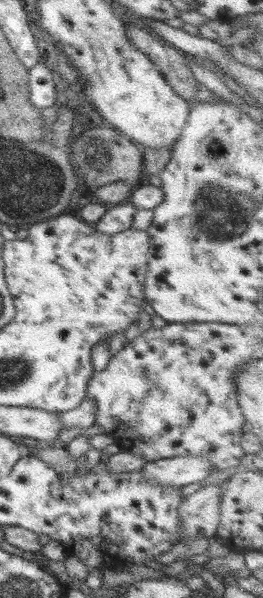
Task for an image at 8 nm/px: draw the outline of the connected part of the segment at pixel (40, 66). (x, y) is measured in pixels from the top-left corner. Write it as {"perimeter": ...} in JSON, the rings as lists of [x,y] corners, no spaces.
{"perimeter":[[[44,57],[29,70],[29,101],[38,109],[53,106],[56,100],[56,87],[50,68],[44,64]]]}

